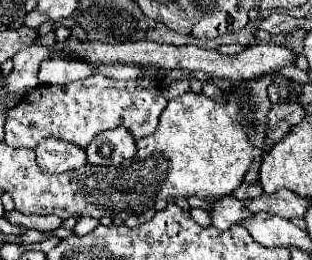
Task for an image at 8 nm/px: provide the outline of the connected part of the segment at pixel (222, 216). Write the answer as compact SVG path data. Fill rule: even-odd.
M226 196L226 200L218 200L210 204L214 206L212 222L220 230L228 230L234 224L242 224L252 216L252 212L244 206L244 202L236 200L234 196Z

